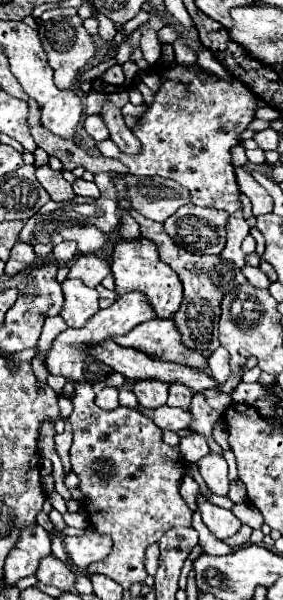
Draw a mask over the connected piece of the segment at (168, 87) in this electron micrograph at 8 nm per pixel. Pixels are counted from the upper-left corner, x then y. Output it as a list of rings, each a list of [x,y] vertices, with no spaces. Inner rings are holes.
[[[171,66],[161,72],[161,84],[153,102],[141,114],[131,132],[141,142],[139,154],[125,154],[113,140],[97,144],[107,158],[121,160],[135,176],[163,176],[189,188],[191,202],[233,214],[241,208],[231,148],[241,144],[241,132],[255,120],[255,112],[265,106],[237,78],[223,80],[203,72],[199,66]],[[189,102],[188,108],[181,106]]]

